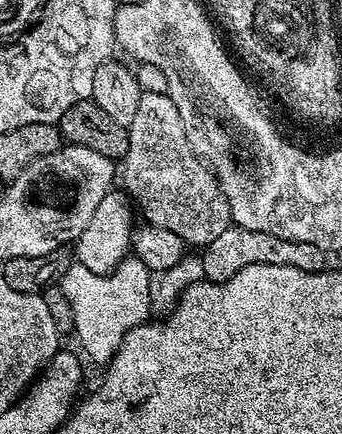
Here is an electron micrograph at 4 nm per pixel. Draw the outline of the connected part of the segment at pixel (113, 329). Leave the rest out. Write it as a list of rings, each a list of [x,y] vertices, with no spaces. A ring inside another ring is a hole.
[[[132,254],[119,261],[109,273],[93,273],[87,266],[75,262],[63,274],[59,287],[67,294],[67,302],[71,302],[71,314],[75,314],[73,332],[81,343],[80,351],[85,351],[100,366],[108,365],[132,328],[150,319],[150,275],[149,267]]]

